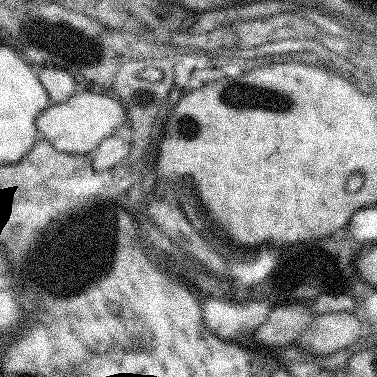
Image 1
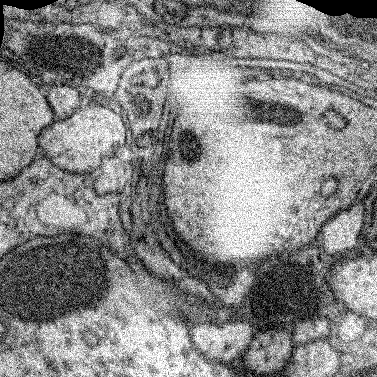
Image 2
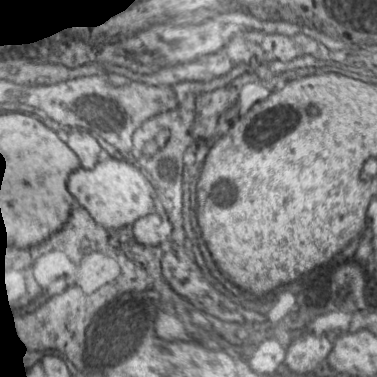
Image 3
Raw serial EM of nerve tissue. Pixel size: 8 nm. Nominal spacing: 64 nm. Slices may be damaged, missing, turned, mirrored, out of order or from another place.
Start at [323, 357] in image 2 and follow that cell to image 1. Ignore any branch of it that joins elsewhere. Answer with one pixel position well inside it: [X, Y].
[329, 332]

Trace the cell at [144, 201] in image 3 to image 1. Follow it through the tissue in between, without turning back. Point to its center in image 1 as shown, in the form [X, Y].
[82, 125]

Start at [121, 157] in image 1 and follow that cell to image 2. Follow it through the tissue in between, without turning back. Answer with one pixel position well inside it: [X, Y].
[115, 174]

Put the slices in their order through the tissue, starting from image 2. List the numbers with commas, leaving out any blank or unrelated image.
2, 1, 3

